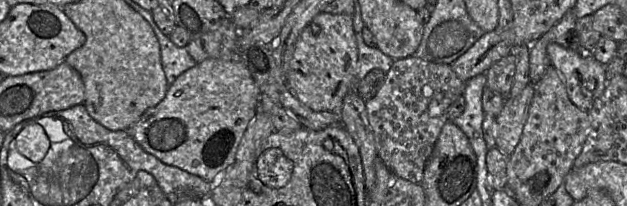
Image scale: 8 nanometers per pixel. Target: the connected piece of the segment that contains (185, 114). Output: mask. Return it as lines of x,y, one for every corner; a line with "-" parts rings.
209,58
180,74
169,85
164,99
146,110
127,131
143,150
161,162
215,183
233,163
258,102
259,89
243,61

